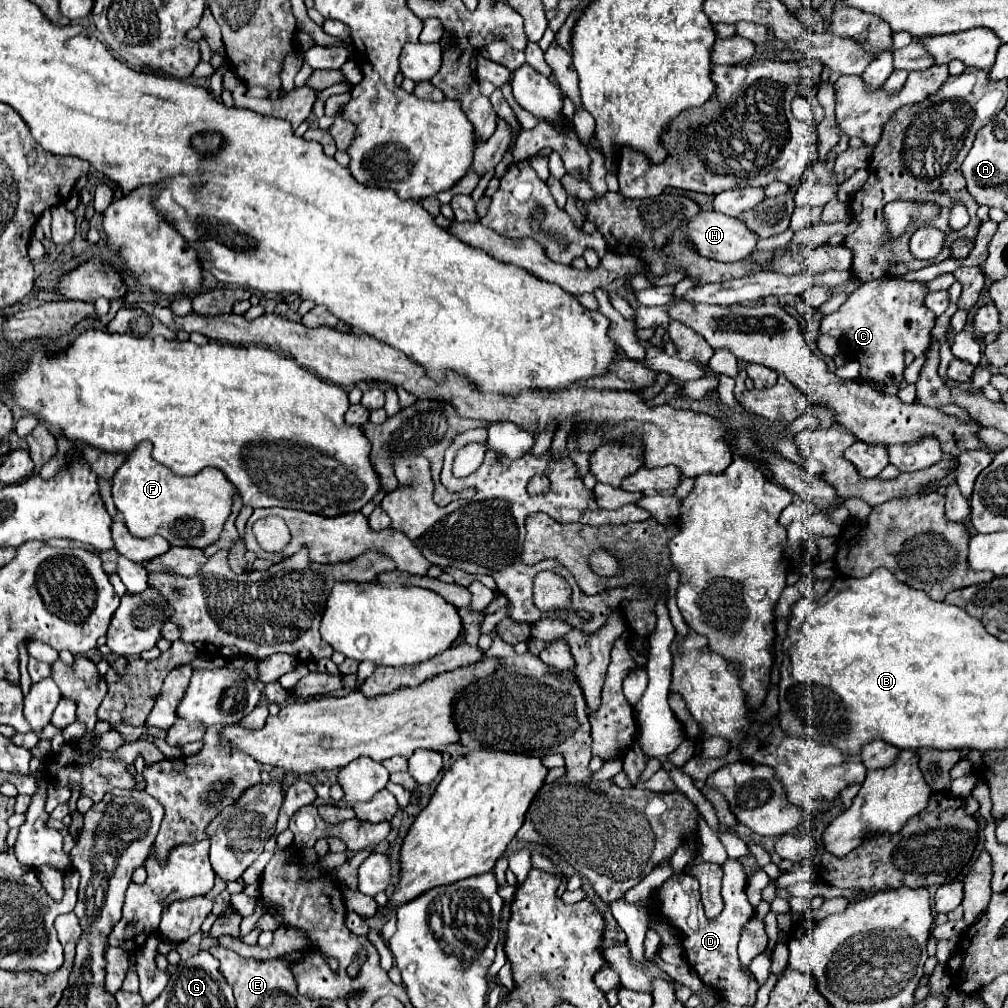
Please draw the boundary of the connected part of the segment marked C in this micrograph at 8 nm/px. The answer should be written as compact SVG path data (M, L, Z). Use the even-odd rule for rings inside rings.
M887 277L887 279L879 279L879 281L861 283L859 289L853 291L853 293L849 295L849 299L847 299L835 313L823 317L819 332L823 335L833 335L833 337L839 337L839 339L841 339L841 351L843 351L849 359L855 359L855 361L861 363L861 375L863 375L863 377L869 377L869 379L873 379L873 381L877 381L877 383L885 383L885 385L899 385L899 383L903 381L903 353L905 353L905 351L911 351L915 357L919 357L919 355L923 355L923 353L927 351L927 347L929 347L929 343L931 343L931 329L933 329L933 325L935 325L935 313L925 307L925 303L923 303L925 293L927 293L927 287L925 287L923 283L919 283L919 281L903 281L903 279Z

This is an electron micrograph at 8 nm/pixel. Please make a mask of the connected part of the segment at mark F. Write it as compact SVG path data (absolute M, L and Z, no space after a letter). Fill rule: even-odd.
M139 443L113 477L113 501L125 517L125 525L135 537L161 535L169 545L207 547L219 539L225 519L231 513L231 495L235 487L219 469L203 469L193 477L173 475L165 465L151 457L151 443Z

